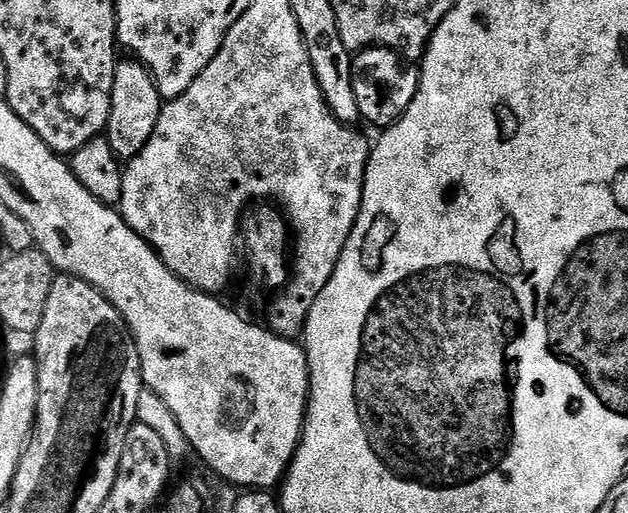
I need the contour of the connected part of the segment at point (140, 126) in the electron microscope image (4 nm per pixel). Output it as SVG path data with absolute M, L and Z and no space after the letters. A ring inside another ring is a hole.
M119 60L115 63L111 115L107 121L107 129L105 131L109 148L113 148L113 152L121 160L130 160L133 156L137 156L137 152L141 152L141 148L145 148L145 144L149 144L149 136L153 136L153 128L157 128L157 120L161 116L165 105L165 99L159 94L159 89L155 83L155 77L147 71L147 67L140 64L138 60L127 61L131 62Z

